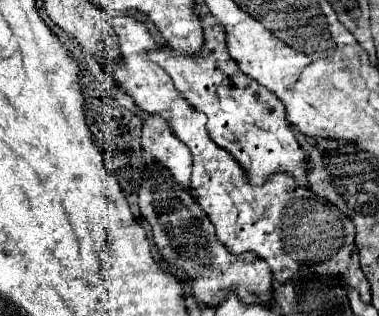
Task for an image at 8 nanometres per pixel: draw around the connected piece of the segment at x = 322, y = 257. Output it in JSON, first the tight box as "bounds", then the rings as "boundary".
{"bounds":[116,17,354,285],"boundary":[[[122,17],[122,33],[118,31],[118,39],[124,57],[124,63],[116,65],[120,87],[142,111],[166,119],[172,127],[172,133],[184,145],[188,145],[194,161],[192,189],[196,201],[214,223],[218,241],[232,255],[252,251],[260,259],[268,261],[276,283],[282,285],[294,277],[294,271],[290,271],[286,263],[322,263],[336,255],[338,249],[348,243],[348,239],[354,239],[354,223],[332,203],[318,197],[310,189],[296,187],[290,175],[272,175],[272,179],[268,179],[268,183],[262,187],[252,187],[248,183],[240,163],[236,163],[232,155],[218,147],[212,139],[208,139],[206,115],[194,111],[194,107],[190,107],[188,101],[174,89],[174,83],[168,79],[164,69],[150,59],[156,41],[144,23],[132,17]]]}

